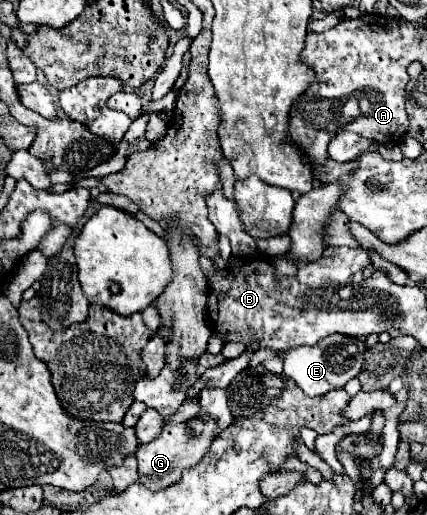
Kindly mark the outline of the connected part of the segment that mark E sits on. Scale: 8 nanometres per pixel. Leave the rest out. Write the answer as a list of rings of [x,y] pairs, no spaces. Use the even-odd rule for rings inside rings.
[[[328,336],[312,348],[296,348],[284,356],[284,378],[294,380],[308,396],[324,396],[334,388],[342,388],[350,378],[356,378],[362,368],[364,342],[344,336]]]

